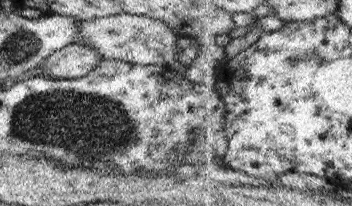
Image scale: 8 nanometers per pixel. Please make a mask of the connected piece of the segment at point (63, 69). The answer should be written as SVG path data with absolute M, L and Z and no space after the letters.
M81 42L71 43L42 61L42 75L49 78L81 78L93 70L100 59L99 52L91 46Z

